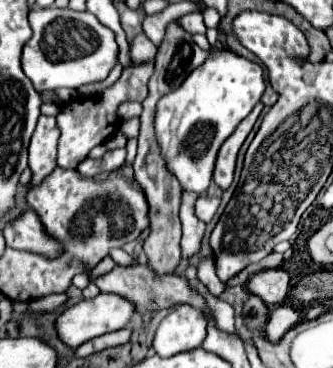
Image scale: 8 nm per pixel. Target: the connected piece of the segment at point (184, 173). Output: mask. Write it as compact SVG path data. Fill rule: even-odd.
M221 51L207 57L207 61L193 69L189 77L157 101L157 113L153 117L157 143L161 157L169 173L177 177L183 193L205 195L213 183L213 165L225 139L233 129L253 111L265 93L263 69L235 53Z

